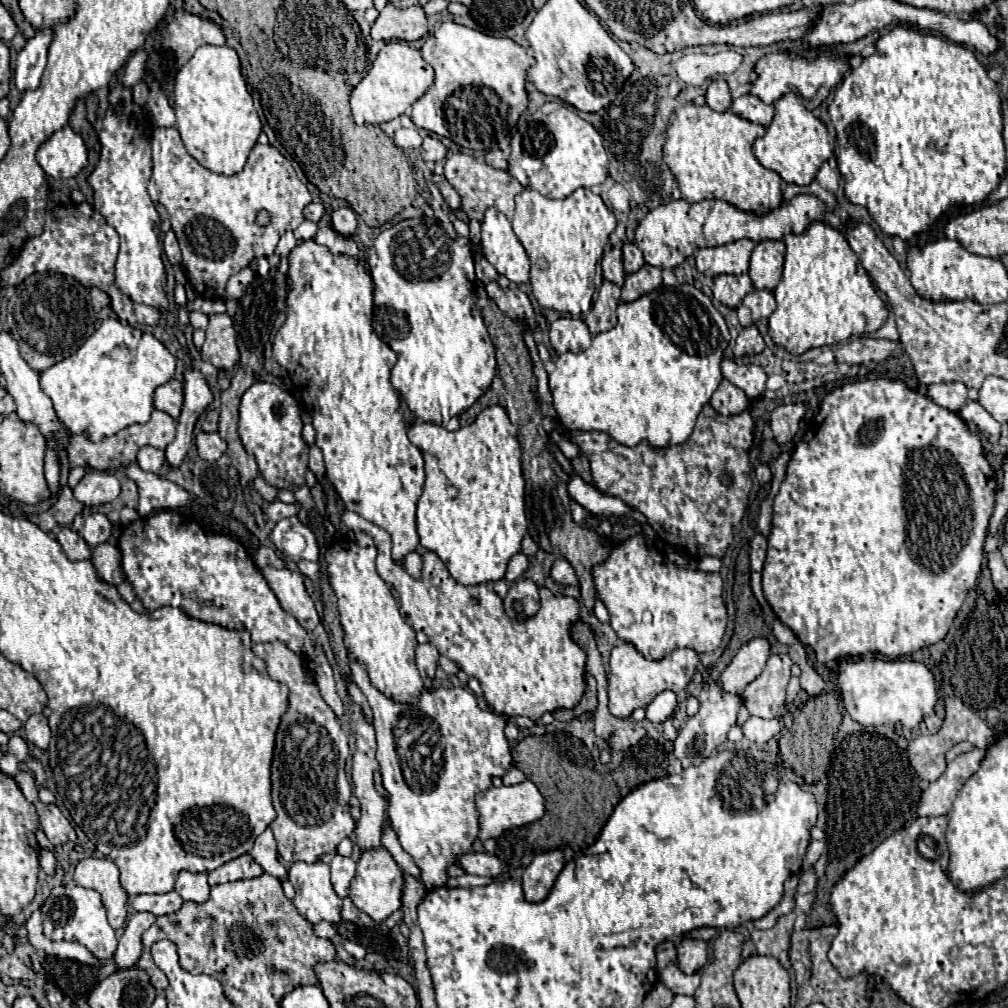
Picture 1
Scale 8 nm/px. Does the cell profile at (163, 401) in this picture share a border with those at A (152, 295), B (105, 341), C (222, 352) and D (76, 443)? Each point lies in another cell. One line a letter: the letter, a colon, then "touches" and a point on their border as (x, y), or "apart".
A: apart
B: touches (156, 388)
C: apart
D: touches (167, 413)

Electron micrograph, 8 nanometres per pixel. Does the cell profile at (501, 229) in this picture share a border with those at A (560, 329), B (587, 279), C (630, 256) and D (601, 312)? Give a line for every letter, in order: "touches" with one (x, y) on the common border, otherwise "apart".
A: apart
B: touches (523, 248)
C: apart
D: apart

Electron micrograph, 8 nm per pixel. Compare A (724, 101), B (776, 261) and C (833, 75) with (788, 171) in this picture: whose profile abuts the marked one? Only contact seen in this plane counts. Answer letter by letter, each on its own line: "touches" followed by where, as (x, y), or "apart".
A: apart
B: apart
C: touches (797, 93)

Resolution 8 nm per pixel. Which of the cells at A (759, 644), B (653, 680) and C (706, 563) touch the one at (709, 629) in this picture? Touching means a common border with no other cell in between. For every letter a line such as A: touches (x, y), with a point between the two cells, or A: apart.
A: apart
B: touches (664, 656)
C: touches (707, 572)

